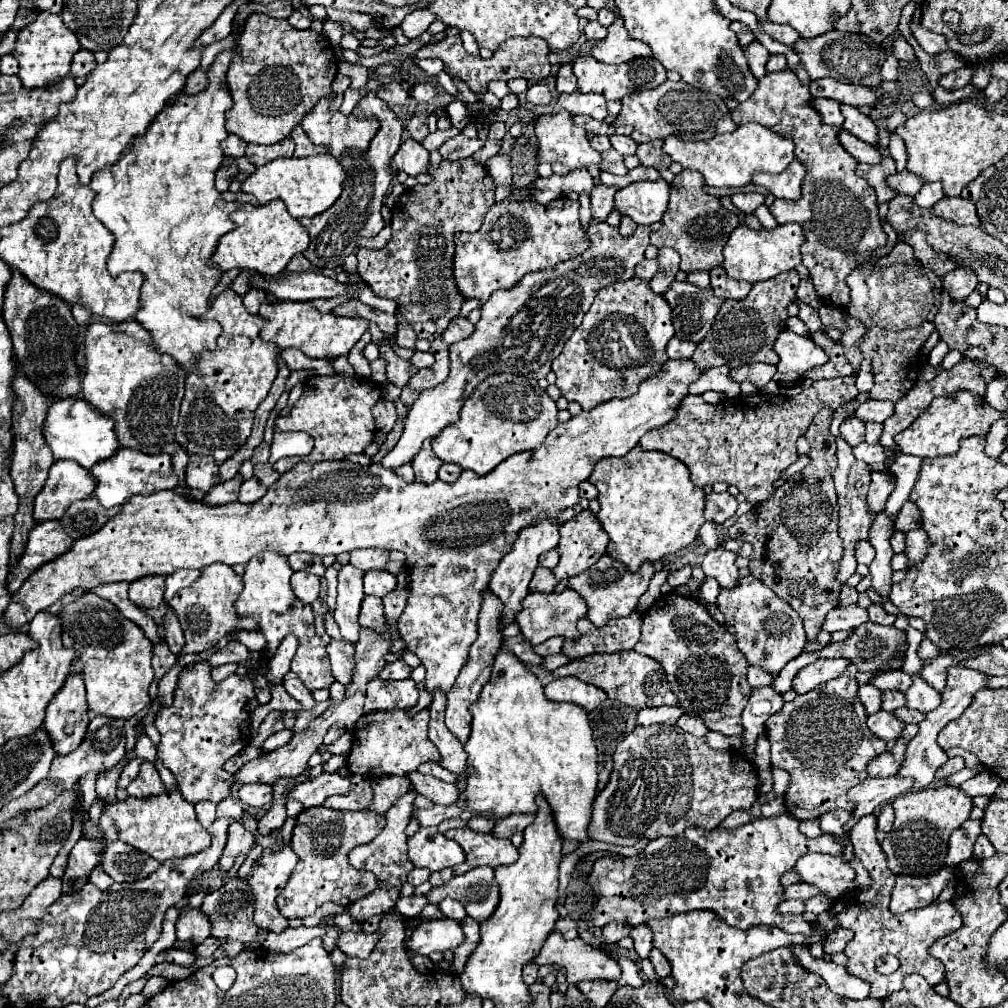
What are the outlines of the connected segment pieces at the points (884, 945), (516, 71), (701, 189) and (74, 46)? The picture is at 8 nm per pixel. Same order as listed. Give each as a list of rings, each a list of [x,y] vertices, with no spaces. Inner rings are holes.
[[[865,815],[863,819],[859,819],[859,823],[849,831],[849,837],[855,847],[855,859],[863,863],[873,883],[863,889],[853,889],[851,893],[839,897],[833,903],[835,923],[855,933],[851,943],[845,947],[845,955],[849,957],[847,971],[869,981],[871,983],[869,997],[877,997],[877,999],[883,999],[893,991],[899,991],[903,977],[911,973],[923,975],[927,981],[931,981],[931,985],[941,983],[945,979],[945,967],[939,959],[929,955],[928,949],[937,939],[949,935],[961,925],[961,915],[955,911],[951,903],[931,903],[923,909],[907,911],[903,915],[893,915],[889,911],[889,895],[895,879],[887,867],[887,857],[883,855],[883,849],[877,843],[877,817]],[[887,953],[895,955],[901,965],[891,975],[879,975],[875,961]]]
[[[445,37],[439,43],[427,43],[423,45],[415,57],[417,59],[425,59],[425,57],[439,57],[447,71],[457,75],[461,81],[465,81],[481,99],[481,95],[487,91],[487,83],[493,79],[501,79],[501,81],[509,81],[509,79],[517,79],[523,77],[529,83],[537,83],[543,81],[549,73],[551,73],[551,63],[549,63],[549,53],[551,49],[547,47],[545,39],[539,37],[513,37],[507,43],[503,43],[501,49],[497,49],[493,53],[491,59],[483,59],[483,57],[473,57],[465,51],[463,43],[459,37]]]
[[[681,171],[671,183],[671,199],[663,215],[663,227],[651,233],[651,245],[673,247],[681,255],[681,269],[685,273],[711,271],[723,263],[721,249],[737,225],[739,217],[727,211],[719,197],[705,193],[705,179],[701,173]]]
[[[39,13],[33,23],[29,23],[27,27],[19,31],[17,43],[13,49],[13,55],[19,61],[19,79],[23,87],[37,89],[37,87],[45,87],[45,85],[61,81],[69,73],[71,59],[79,51],[79,47],[81,45],[75,33],[63,23],[59,15]]]

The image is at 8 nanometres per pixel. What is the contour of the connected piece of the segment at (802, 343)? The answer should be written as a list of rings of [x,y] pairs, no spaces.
[[[789,329],[777,337],[773,349],[779,355],[773,381],[781,387],[801,381],[811,367],[827,363],[827,355],[821,347],[817,347],[809,337],[801,337]]]

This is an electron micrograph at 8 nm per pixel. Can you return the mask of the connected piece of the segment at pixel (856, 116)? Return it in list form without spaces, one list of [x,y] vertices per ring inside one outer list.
[[[841,105],[841,111],[843,111],[843,117],[845,117],[843,129],[847,129],[849,133],[853,133],[855,137],[859,137],[859,139],[863,139],[867,143],[877,143],[879,141],[877,127],[875,127],[875,123],[867,115],[859,113],[851,105]]]

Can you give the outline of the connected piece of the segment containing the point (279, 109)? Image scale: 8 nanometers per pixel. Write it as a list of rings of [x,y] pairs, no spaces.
[[[253,13],[247,17],[243,35],[239,37],[239,49],[241,53],[231,61],[231,67],[227,71],[227,83],[235,105],[225,113],[225,129],[233,135],[239,135],[247,143],[279,143],[291,133],[295,125],[301,123],[309,111],[313,111],[321,97],[327,97],[331,93],[331,83],[337,75],[335,51],[327,37],[315,33],[313,29],[299,31],[293,29],[287,19],[273,19],[263,13]]]

